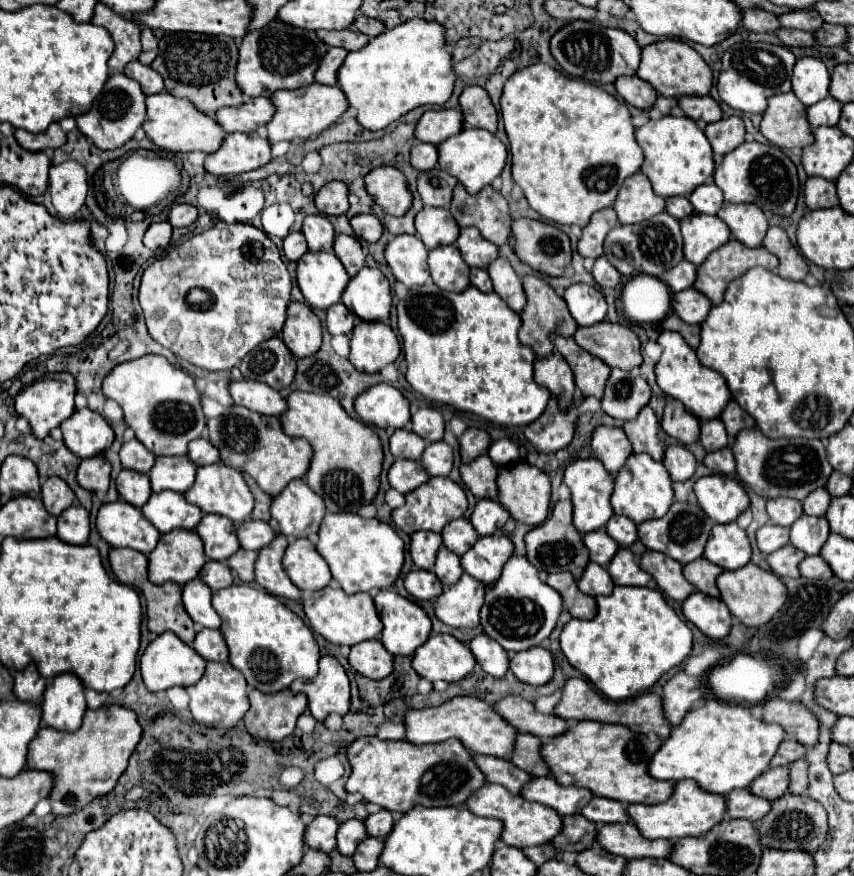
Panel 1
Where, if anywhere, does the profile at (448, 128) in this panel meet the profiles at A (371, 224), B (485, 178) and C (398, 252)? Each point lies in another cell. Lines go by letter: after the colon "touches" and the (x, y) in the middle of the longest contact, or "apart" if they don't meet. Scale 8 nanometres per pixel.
A: apart
B: touches (450, 136)
C: apart

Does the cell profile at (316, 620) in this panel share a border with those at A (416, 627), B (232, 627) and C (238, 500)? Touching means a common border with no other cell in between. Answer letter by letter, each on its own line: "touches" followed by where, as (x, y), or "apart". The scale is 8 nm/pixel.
A: touches (378, 617)
B: touches (312, 630)
C: apart

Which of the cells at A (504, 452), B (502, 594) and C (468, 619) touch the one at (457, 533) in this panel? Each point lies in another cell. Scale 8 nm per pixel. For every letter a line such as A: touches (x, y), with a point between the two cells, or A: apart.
A: apart
B: apart
C: apart

